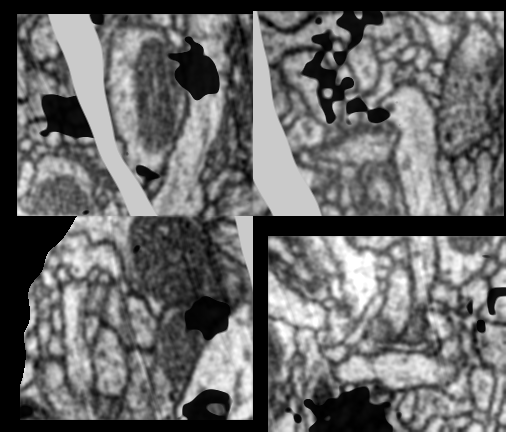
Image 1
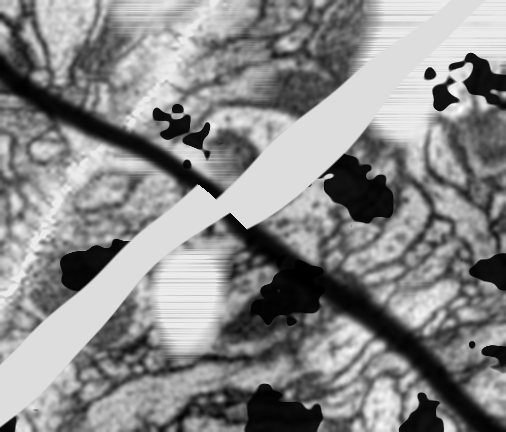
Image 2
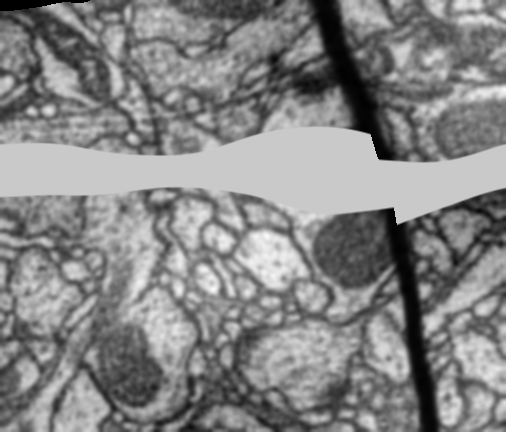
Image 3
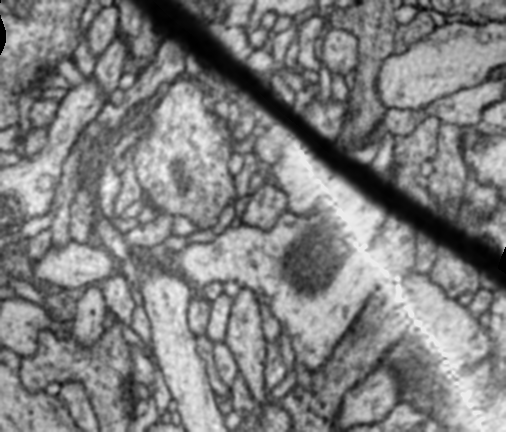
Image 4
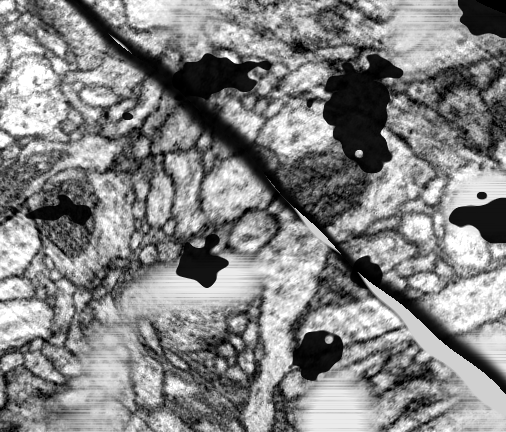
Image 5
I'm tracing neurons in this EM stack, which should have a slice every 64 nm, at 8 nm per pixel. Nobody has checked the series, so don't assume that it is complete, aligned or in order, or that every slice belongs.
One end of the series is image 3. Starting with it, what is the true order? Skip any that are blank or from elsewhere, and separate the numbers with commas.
3, 5, 4, 2, 1

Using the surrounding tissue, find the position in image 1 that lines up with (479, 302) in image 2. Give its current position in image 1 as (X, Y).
(431, 44)

